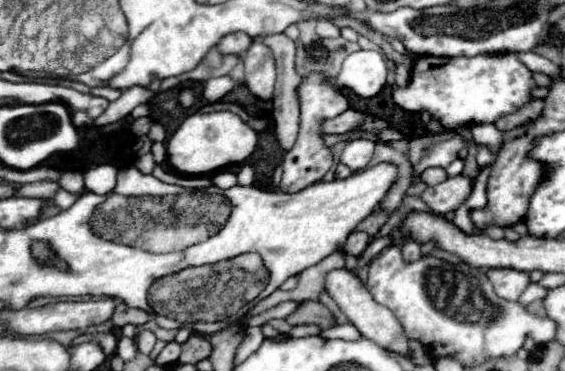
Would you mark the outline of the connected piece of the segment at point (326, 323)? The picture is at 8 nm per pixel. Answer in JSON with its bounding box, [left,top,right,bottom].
[285,301,333,329]

